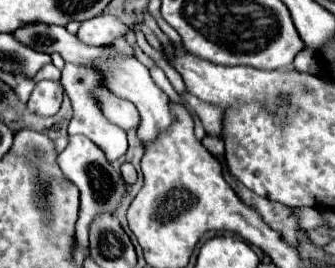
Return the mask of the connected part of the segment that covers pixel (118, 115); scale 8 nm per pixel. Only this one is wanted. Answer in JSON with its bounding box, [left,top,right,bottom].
[97,90,139,130]

